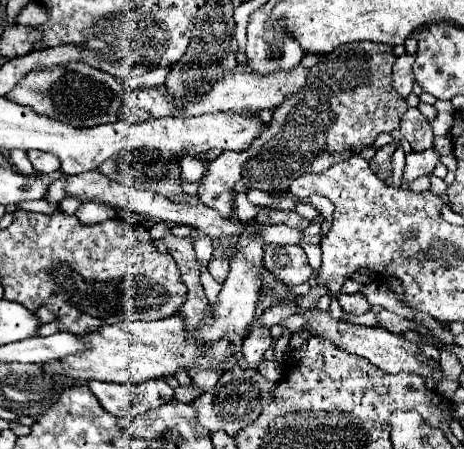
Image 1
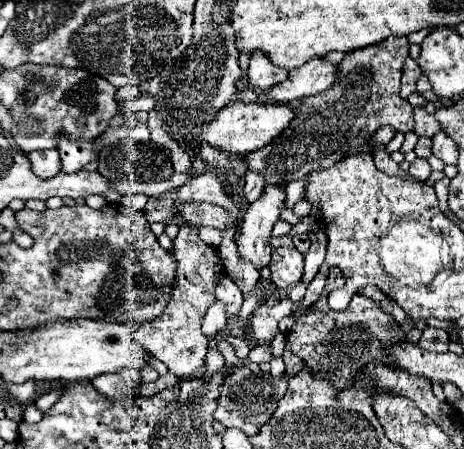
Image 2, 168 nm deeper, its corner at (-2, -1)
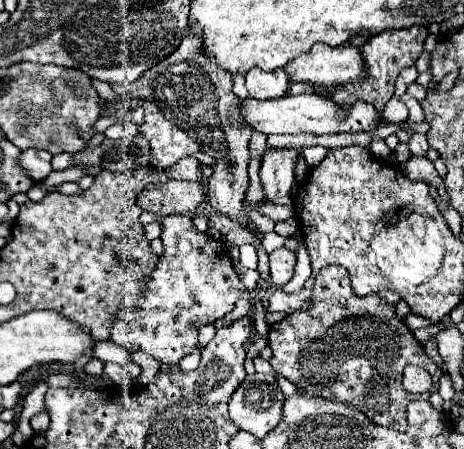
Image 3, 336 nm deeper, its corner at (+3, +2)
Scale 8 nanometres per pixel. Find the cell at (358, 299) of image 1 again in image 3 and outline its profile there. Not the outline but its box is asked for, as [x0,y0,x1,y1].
[267,265,443,432]

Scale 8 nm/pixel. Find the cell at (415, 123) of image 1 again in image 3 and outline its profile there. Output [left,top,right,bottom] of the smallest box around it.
[409,134,429,156]

